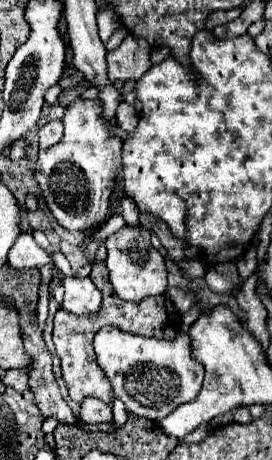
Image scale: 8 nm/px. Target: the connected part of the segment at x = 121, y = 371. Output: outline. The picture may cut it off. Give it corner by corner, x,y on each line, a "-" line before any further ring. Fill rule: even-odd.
102,327
94,337
94,351
98,365
112,383
114,395
126,405
130,415
160,421
178,405
192,401
202,387
204,367
192,357
192,339
188,333
180,333
168,341

